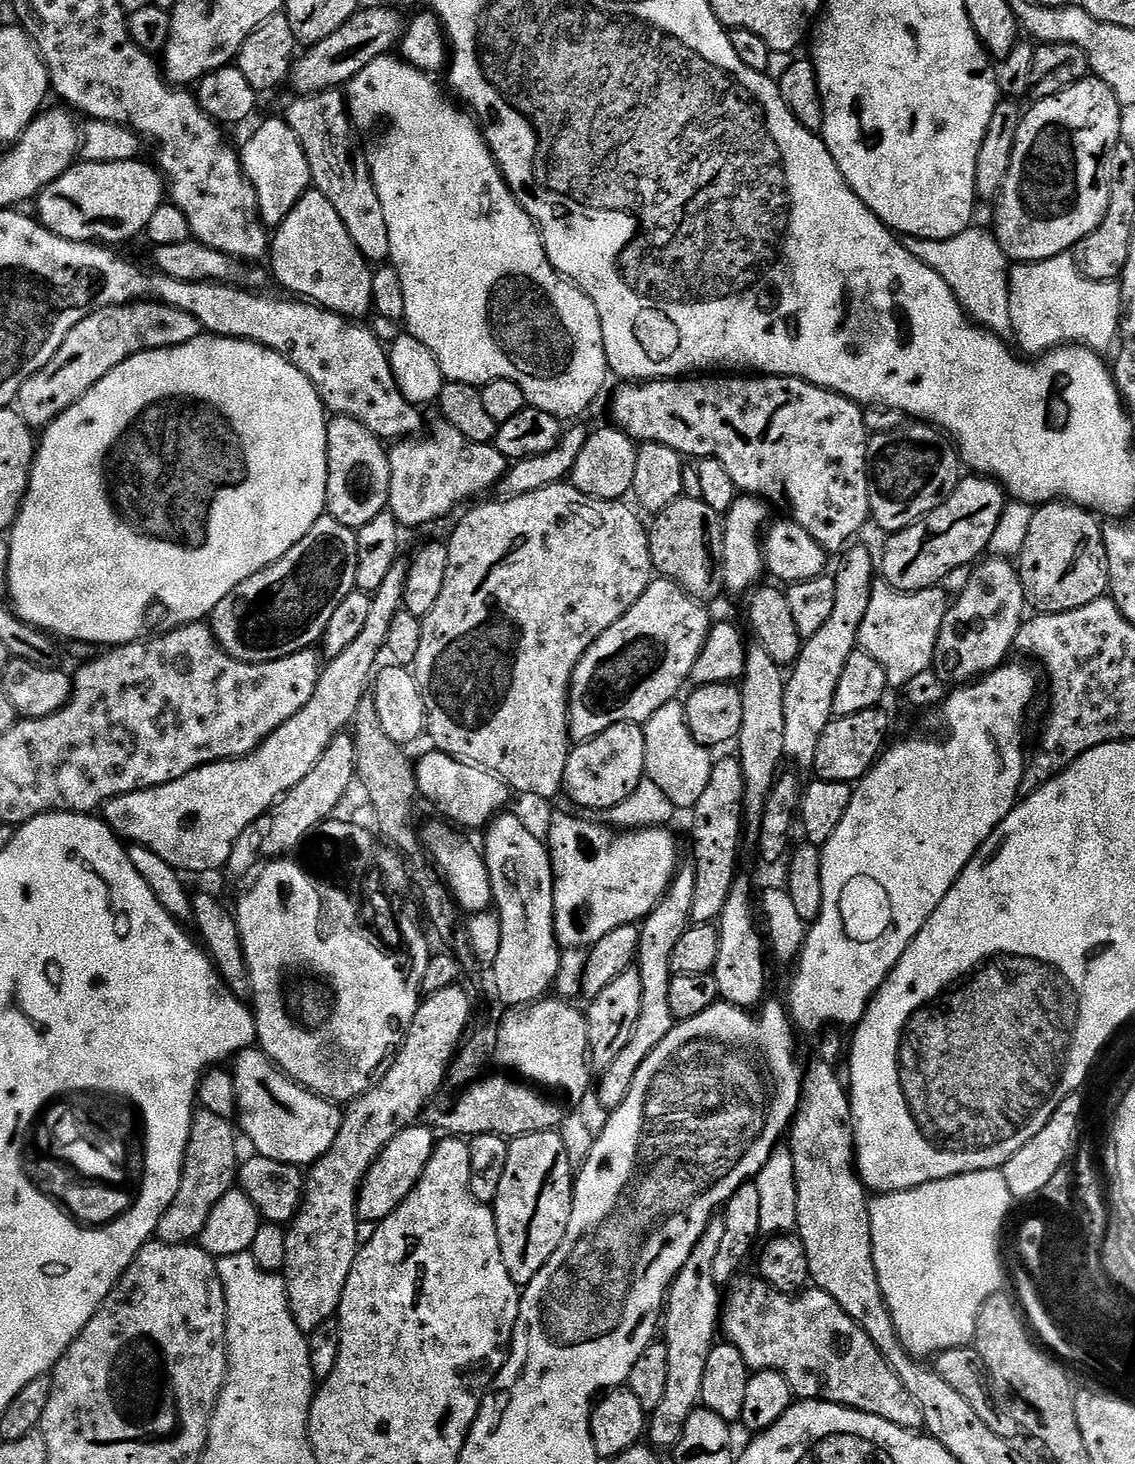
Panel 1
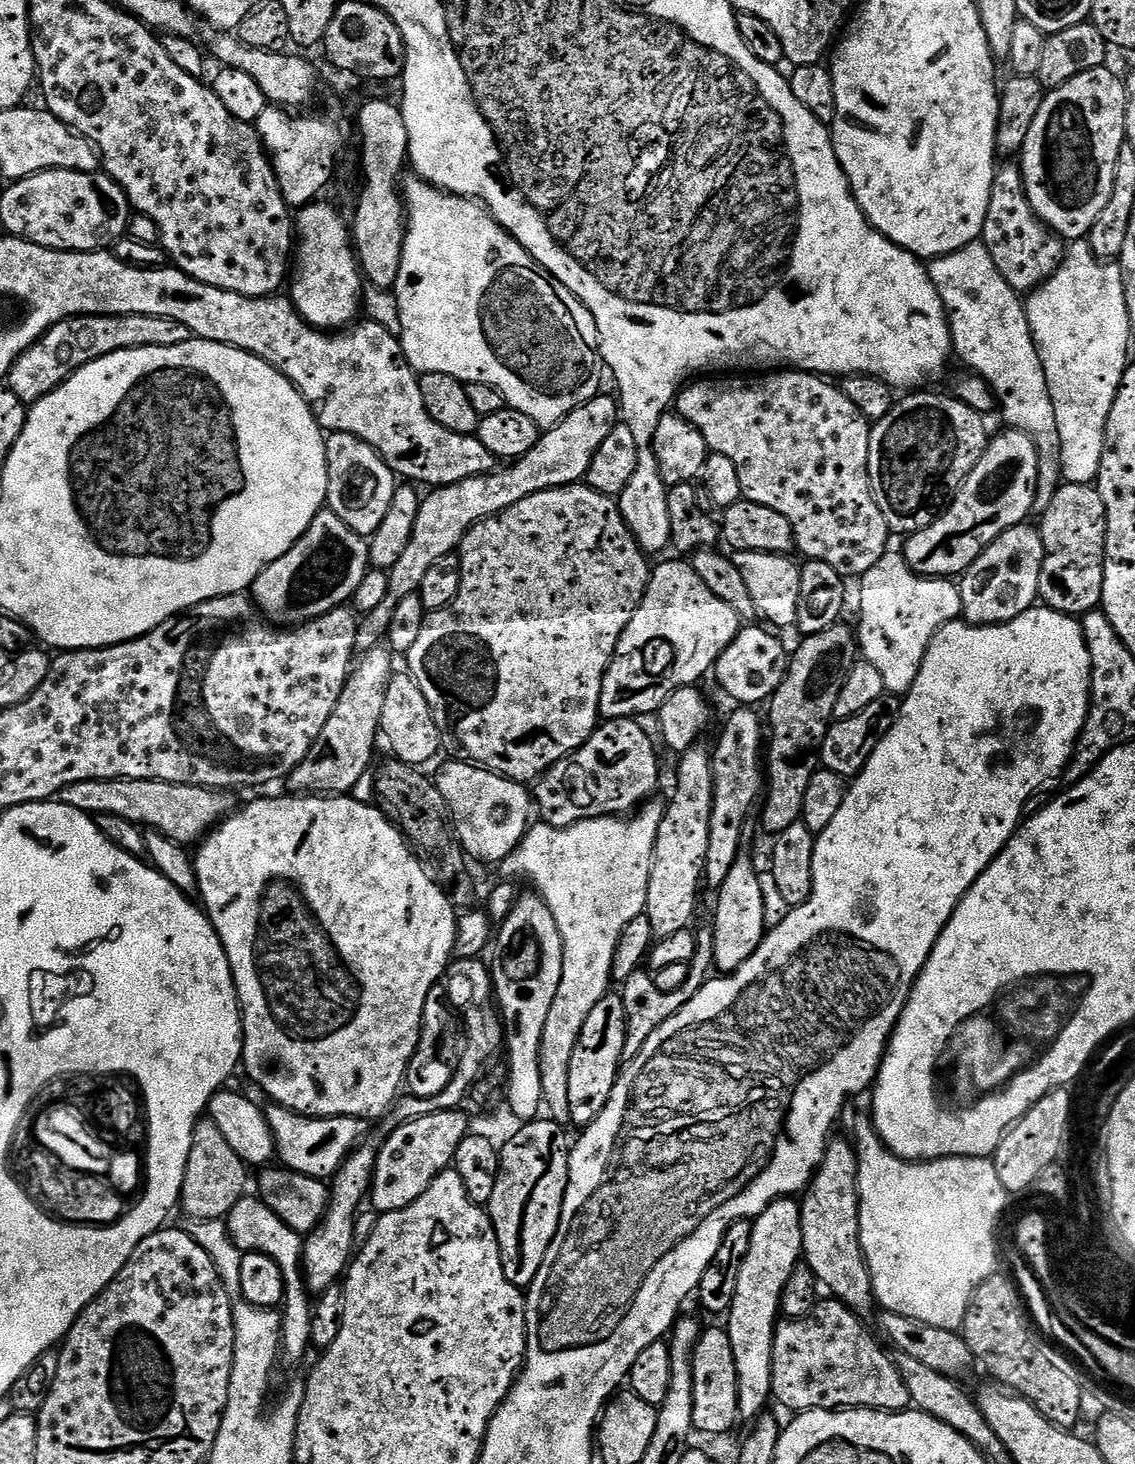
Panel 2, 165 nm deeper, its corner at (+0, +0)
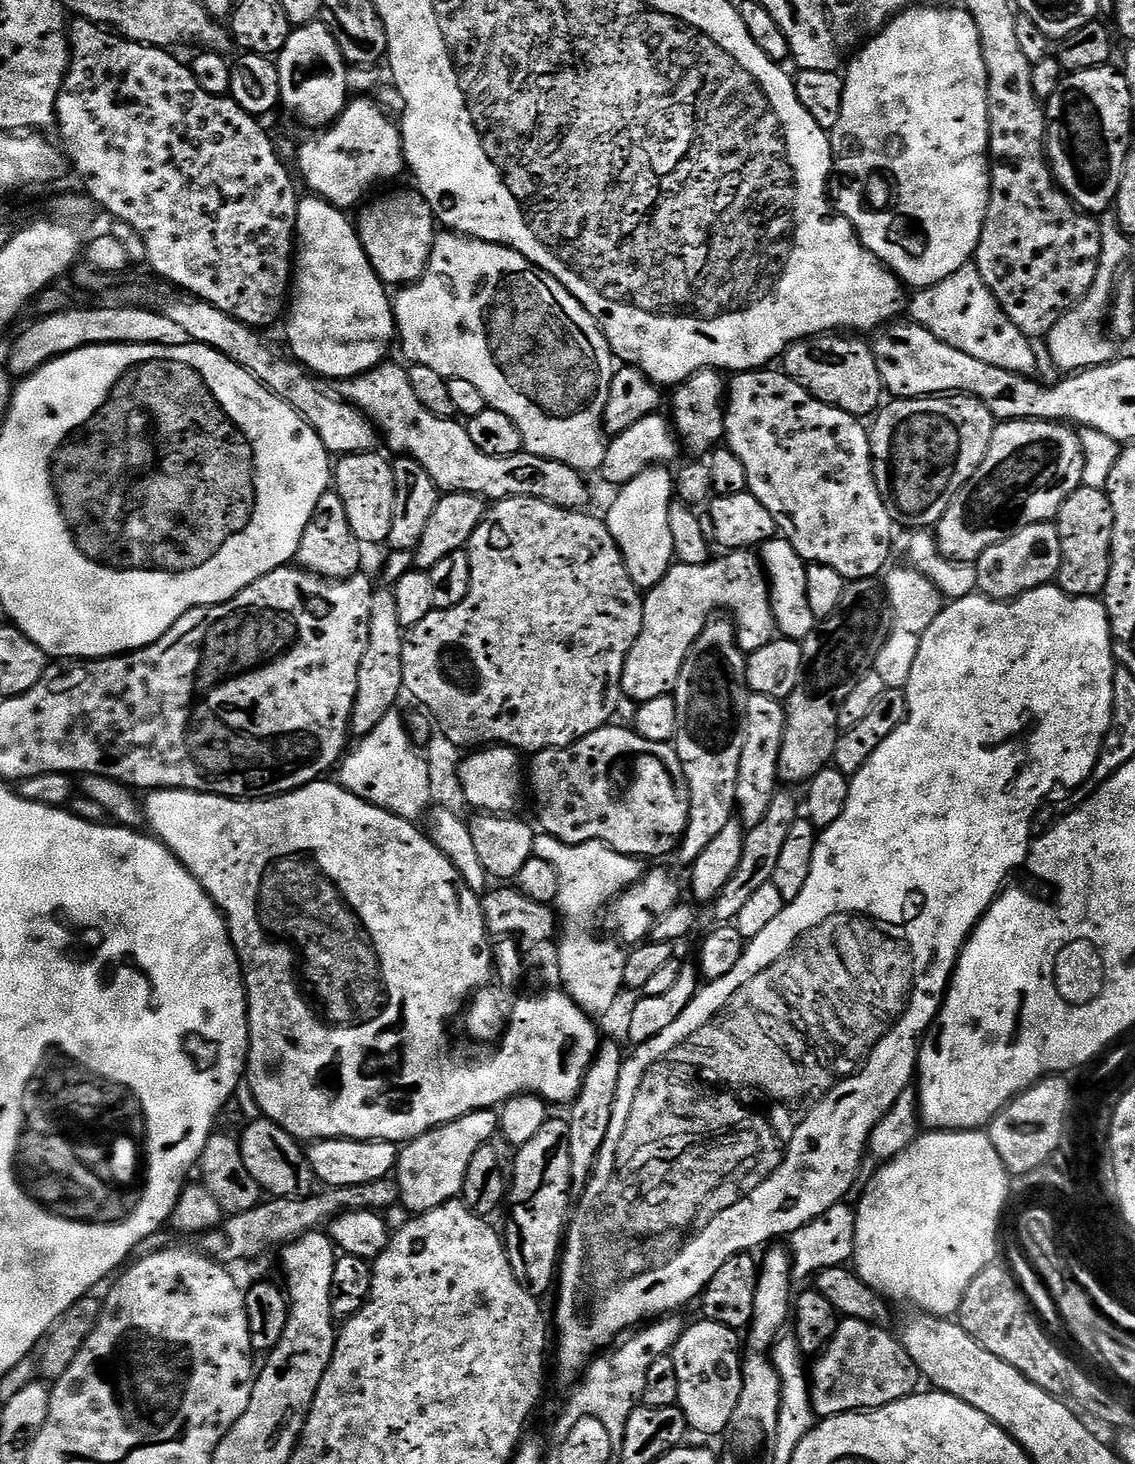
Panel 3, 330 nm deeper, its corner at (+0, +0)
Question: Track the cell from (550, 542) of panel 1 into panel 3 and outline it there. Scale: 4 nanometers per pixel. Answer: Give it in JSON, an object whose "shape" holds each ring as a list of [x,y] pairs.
{"shape":[[[515,496],[509,500],[495,501],[485,511],[484,521],[476,527],[466,545],[470,558],[470,590],[466,598],[462,598],[458,606],[432,612],[422,618],[418,626],[407,629],[402,646],[402,674],[407,695],[412,695],[418,703],[429,708],[427,711],[434,717],[435,723],[440,724],[446,737],[461,750],[503,746],[515,748],[521,754],[535,754],[547,748],[565,748],[586,738],[586,734],[594,734],[594,730],[609,727],[610,721],[615,717],[615,707],[622,695],[622,670],[642,630],[644,596],[641,589],[634,586],[607,523],[590,513],[588,510],[559,508],[538,498]]]}

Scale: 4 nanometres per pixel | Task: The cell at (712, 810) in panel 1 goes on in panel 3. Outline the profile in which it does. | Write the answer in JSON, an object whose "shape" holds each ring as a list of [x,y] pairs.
{"shape":[[[757,692],[749,695],[744,715],[744,745],[742,762],[738,762],[738,790],[736,791],[736,810],[738,819],[745,829],[758,826],[762,814],[770,810],[778,785],[781,783],[778,758],[782,754],[782,738],[786,734],[785,705],[781,701]]]}

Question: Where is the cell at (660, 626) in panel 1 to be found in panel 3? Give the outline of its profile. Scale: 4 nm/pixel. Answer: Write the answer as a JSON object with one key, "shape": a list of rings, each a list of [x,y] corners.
{"shape":[[[728,550],[720,555],[702,566],[673,563],[662,582],[647,589],[642,630],[622,670],[623,695],[639,702],[669,695],[675,689],[690,646],[694,646],[698,634],[719,613],[719,608],[732,611],[730,619],[736,625],[736,640],[745,654],[762,650],[762,646],[777,639],[768,578],[759,555],[752,550]]]}

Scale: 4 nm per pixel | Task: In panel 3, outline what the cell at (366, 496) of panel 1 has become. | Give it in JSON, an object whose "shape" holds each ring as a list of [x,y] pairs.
{"shape":[[[375,451],[359,452],[341,456],[334,464],[335,491],[342,498],[355,537],[366,546],[383,545],[387,541],[393,522],[394,494],[396,493],[394,470],[387,459],[384,461],[382,457],[376,455]]]}

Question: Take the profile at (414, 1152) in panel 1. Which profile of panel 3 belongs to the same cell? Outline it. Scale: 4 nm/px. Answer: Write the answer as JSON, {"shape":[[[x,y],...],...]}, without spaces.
{"shape":[[[483,1108],[407,1141],[399,1149],[394,1169],[394,1179],[400,1191],[399,1203],[405,1204],[409,1213],[419,1214],[457,1199],[464,1191],[466,1170],[474,1154],[478,1154],[482,1146],[493,1143],[499,1131],[499,1115],[493,1109]]]}

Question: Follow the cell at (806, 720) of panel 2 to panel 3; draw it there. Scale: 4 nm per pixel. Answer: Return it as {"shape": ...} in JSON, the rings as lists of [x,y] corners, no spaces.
{"shape":[[[873,578],[870,580],[853,580],[845,587],[842,594],[842,602],[840,608],[831,618],[823,621],[819,625],[817,631],[811,636],[807,636],[803,640],[804,645],[804,677],[798,682],[798,686],[794,686],[794,690],[788,696],[784,713],[786,714],[786,734],[782,738],[782,754],[778,758],[778,770],[780,771],[781,781],[788,786],[796,786],[792,784],[807,785],[809,780],[812,780],[823,768],[829,767],[832,764],[832,755],[836,749],[836,743],[840,737],[840,704],[846,702],[847,696],[852,693],[854,686],[858,686],[858,682],[862,682],[862,678],[867,672],[873,671],[876,667],[876,659],[878,658],[878,650],[882,650],[882,646],[886,642],[886,638],[892,632],[892,608],[888,605],[888,594],[884,591],[884,585],[879,579]]]}

